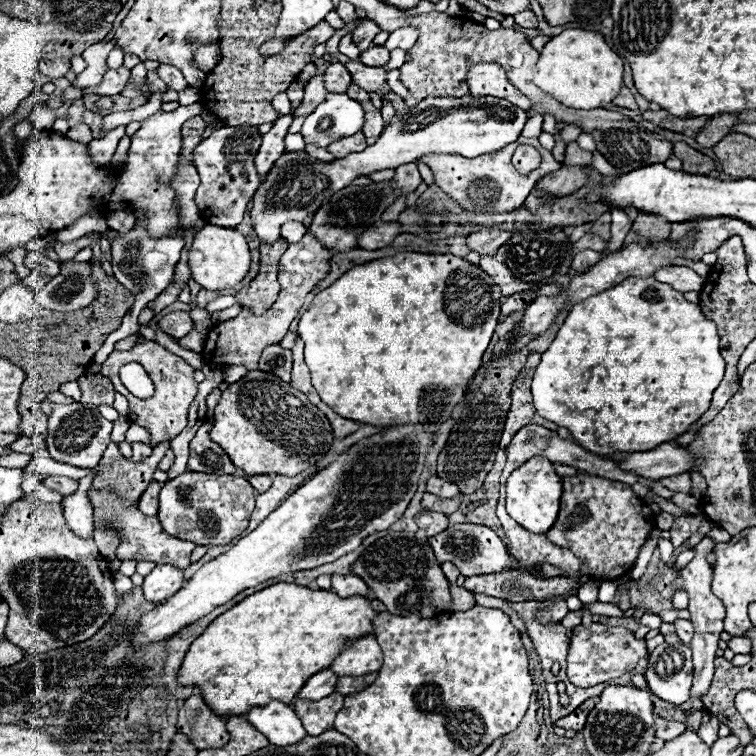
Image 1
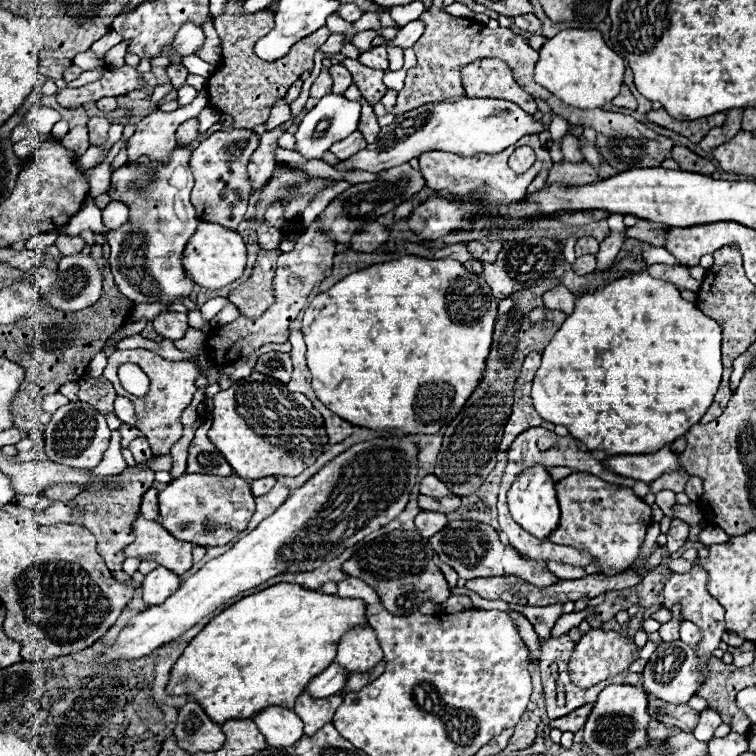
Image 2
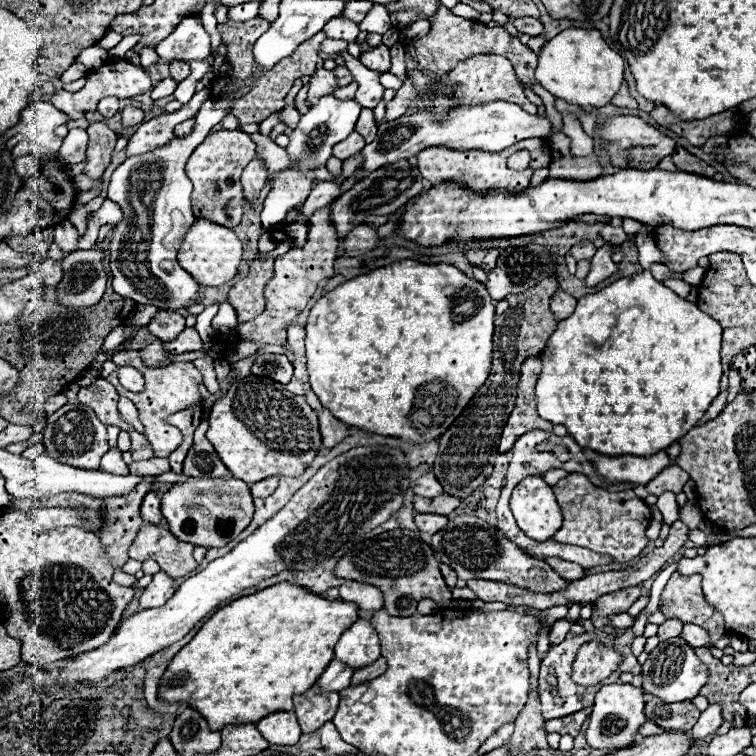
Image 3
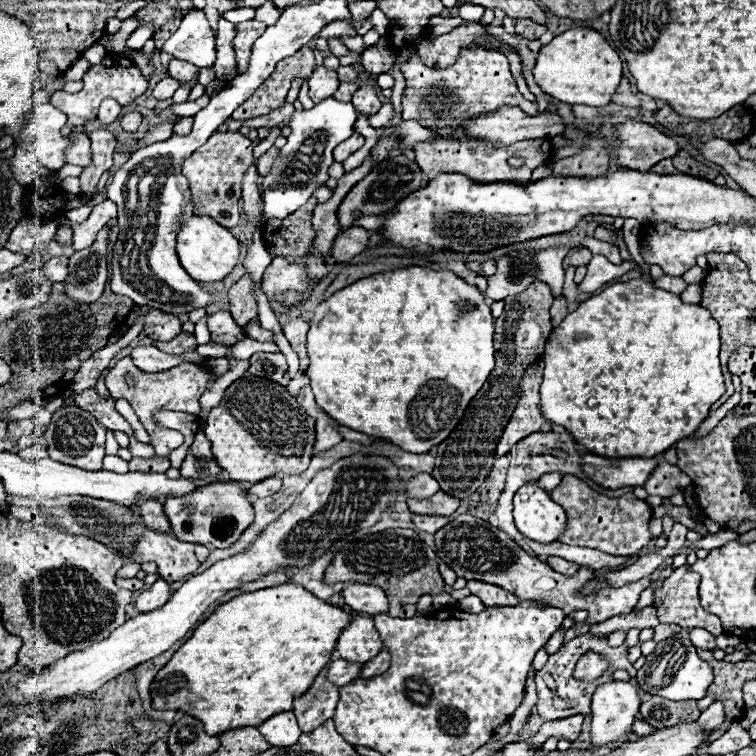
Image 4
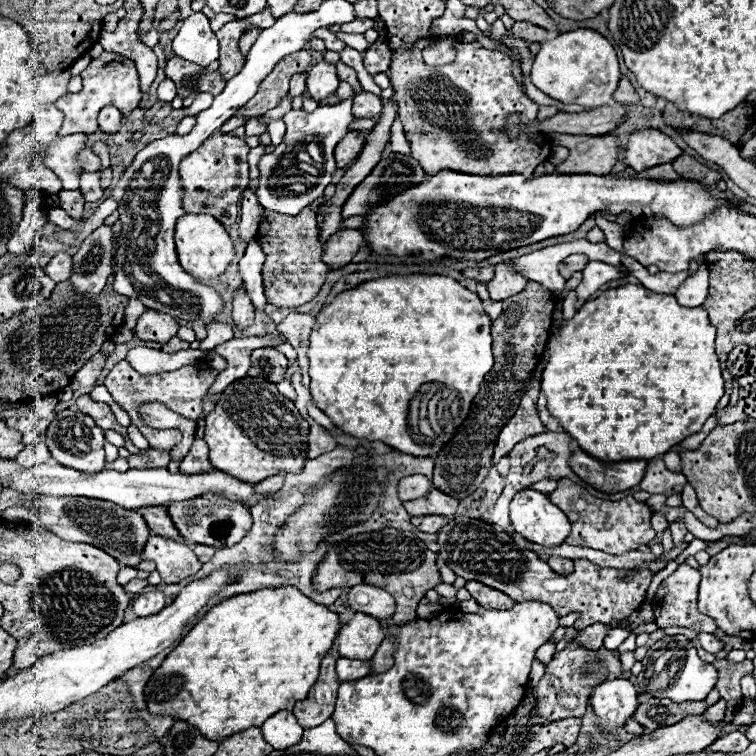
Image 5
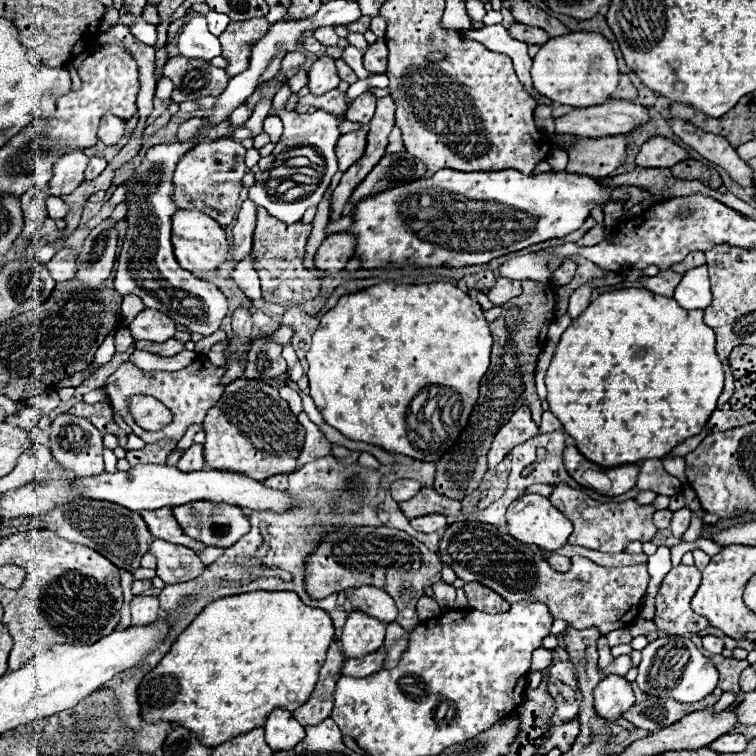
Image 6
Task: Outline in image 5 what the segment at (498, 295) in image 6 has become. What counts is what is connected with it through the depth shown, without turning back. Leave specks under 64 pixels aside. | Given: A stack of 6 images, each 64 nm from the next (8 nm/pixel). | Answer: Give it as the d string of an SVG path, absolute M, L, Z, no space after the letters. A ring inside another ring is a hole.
M498 264L494 280L488 284L490 298L494 302L502 302L502 300L506 300L510 296L516 296L518 292L522 292L526 282L528 282L526 278L518 276L516 272L510 272L508 264Z

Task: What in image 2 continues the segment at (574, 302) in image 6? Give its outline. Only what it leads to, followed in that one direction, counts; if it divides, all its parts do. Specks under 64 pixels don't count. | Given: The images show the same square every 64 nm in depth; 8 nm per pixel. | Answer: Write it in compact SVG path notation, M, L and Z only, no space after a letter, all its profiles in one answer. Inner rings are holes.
M608 216L608 226L610 226L610 236L606 240L600 242L600 250L596 254L596 270L594 274L600 274L600 272L606 272L618 252L620 252L620 246L624 242L624 232L626 232L626 226L624 226L624 216Z

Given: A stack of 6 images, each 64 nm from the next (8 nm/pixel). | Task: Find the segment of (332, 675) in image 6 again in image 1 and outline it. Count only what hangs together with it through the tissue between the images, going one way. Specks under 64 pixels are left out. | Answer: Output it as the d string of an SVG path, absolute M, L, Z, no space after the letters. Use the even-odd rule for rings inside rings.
M334 692L322 700L316 700L316 702L298 700L294 704L294 710L300 716L306 732L310 736L318 736L322 730L334 726L334 716L342 708L342 702L344 702L344 696Z

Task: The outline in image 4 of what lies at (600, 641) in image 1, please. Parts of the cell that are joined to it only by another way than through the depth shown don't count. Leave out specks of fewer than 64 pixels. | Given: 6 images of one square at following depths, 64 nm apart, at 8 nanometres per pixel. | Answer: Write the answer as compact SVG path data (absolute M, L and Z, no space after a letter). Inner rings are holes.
M588 652L588 654L584 654L584 656L578 660L574 676L576 676L578 680L596 680L596 678L600 678L608 668L610 668L608 658L600 656L600 654Z

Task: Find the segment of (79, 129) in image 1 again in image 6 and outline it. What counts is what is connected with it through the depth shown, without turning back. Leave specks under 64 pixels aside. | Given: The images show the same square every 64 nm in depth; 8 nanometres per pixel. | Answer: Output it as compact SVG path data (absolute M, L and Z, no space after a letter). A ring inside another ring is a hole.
M92 156L90 158L90 162L88 162L88 168L86 168L86 182L92 182L94 178L98 178L100 174L102 174L102 170L108 166L108 162L104 160L104 158L96 158L96 156Z

